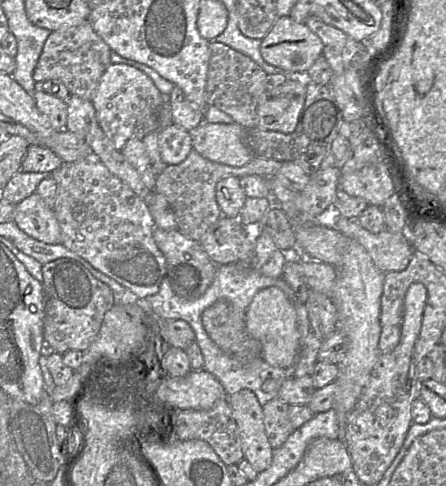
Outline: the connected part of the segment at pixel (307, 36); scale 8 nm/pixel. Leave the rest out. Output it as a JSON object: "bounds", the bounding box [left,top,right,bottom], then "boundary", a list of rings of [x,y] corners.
{"bounds":[261,16,322,73],"boundary":[[[288,16],[278,18],[261,40],[263,60],[287,72],[306,73],[322,56],[321,39],[304,24]]]}

